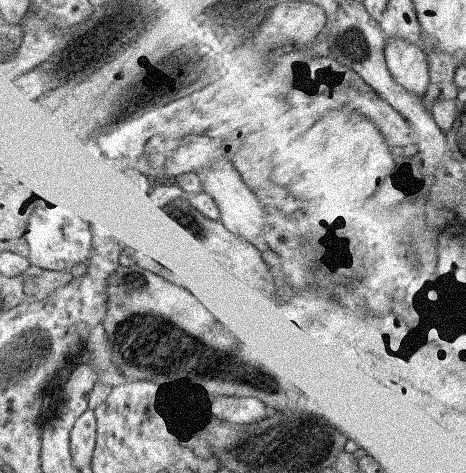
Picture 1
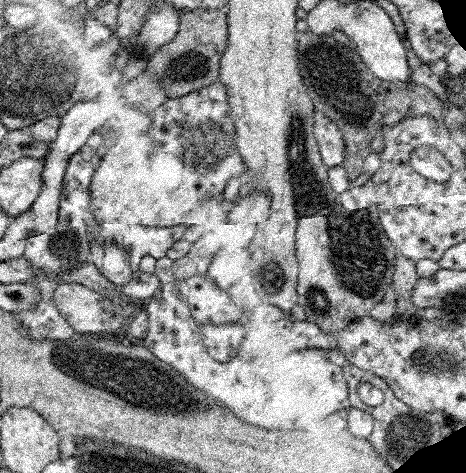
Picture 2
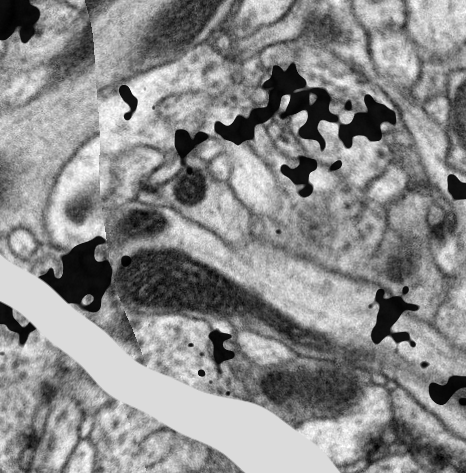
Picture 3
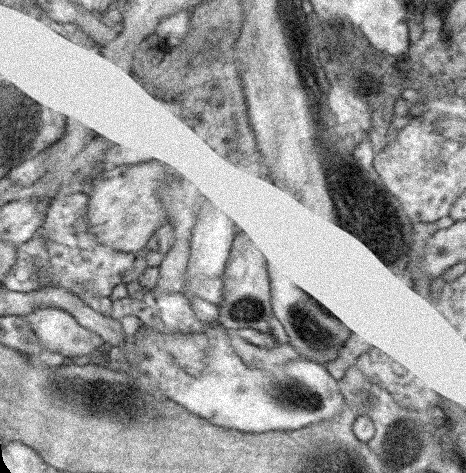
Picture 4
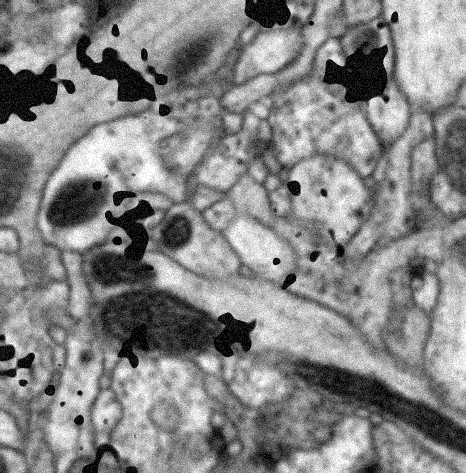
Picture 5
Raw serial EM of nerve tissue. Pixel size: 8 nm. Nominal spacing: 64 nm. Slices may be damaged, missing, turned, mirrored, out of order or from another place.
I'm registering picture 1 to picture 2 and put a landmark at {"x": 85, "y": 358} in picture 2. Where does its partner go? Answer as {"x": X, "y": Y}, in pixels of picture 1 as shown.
{"x": 242, "y": 9}

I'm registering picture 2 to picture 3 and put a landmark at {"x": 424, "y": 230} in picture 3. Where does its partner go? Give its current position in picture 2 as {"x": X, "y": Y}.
{"x": 154, "y": 67}

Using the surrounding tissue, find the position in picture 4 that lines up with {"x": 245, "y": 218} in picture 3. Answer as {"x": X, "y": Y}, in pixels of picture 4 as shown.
{"x": 239, "y": 238}

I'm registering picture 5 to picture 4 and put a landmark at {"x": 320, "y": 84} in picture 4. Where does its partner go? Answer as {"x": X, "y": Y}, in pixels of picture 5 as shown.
{"x": 295, "y": 377}

